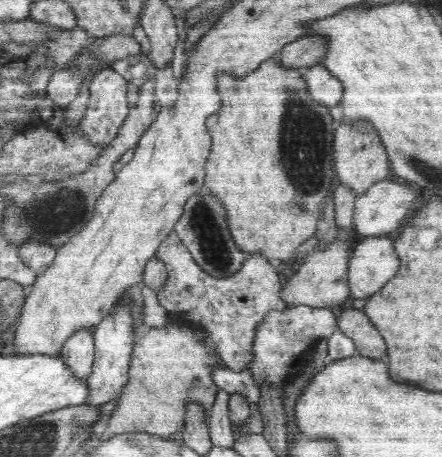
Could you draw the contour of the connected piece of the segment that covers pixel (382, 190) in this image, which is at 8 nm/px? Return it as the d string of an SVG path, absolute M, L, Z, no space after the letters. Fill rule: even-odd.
M388 180L374 183L355 199L355 231L361 238L392 233L408 215L414 199L412 186Z

